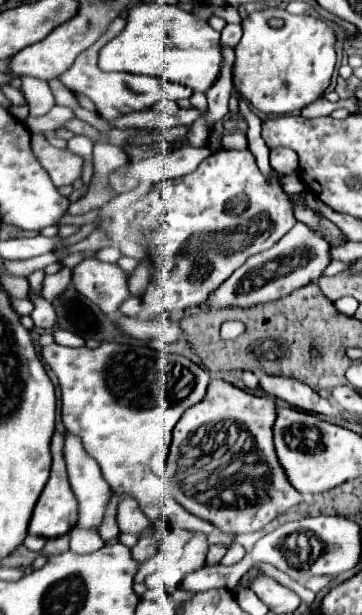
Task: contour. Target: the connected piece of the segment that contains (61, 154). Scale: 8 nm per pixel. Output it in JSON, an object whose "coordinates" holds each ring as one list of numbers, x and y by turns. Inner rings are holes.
{"coordinates":[[33,135,31,149,57,188,72,185,81,177,83,159,69,149,55,149,43,135]]}

